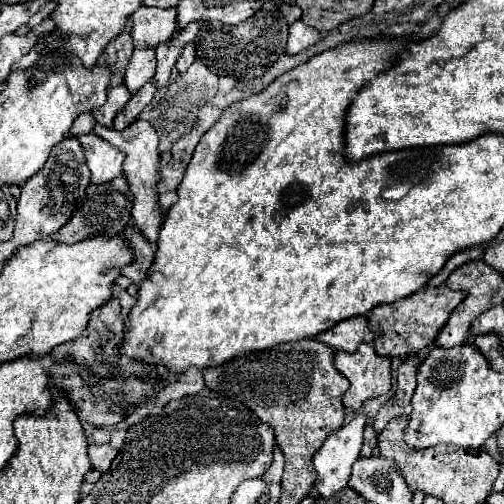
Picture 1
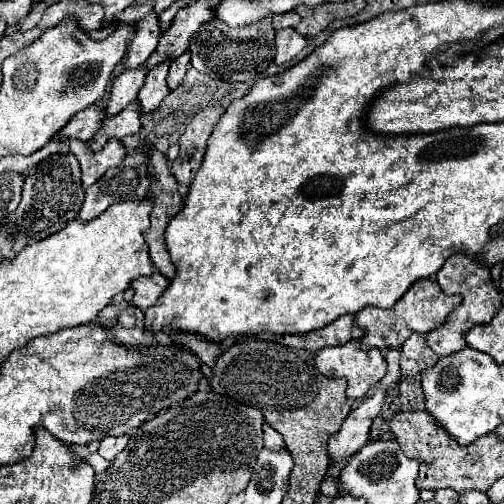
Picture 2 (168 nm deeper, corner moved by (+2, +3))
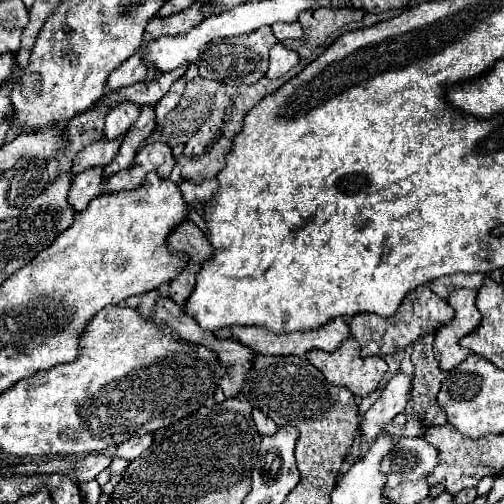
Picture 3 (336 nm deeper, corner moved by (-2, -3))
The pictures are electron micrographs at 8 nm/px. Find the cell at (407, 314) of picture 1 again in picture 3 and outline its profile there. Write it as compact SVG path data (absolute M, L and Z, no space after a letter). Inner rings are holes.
M420 285L404 297L396 315L392 315L392 317L380 317L380 315L374 315L374 313L354 315L352 321L350 321L350 331L352 331L352 337L360 343L362 355L382 357L382 355L394 353L398 347L406 347L410 343L414 343L424 333L434 333L440 325L448 323L452 317L454 317L454 311L446 303L446 299L440 299L426 285Z

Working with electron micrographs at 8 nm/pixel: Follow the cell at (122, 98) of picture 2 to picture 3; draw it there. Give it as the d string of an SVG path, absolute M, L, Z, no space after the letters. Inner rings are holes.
M118 103L116 109L112 109L106 115L104 123L104 139L120 139L128 133L128 129L134 125L134 121L140 115L140 107L134 103Z

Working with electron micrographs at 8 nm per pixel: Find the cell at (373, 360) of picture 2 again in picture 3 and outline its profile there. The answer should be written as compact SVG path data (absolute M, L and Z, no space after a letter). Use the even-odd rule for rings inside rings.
M346 339L334 353L308 351L308 361L324 373L328 383L344 385L358 397L370 395L388 371L382 357L362 357L356 339Z

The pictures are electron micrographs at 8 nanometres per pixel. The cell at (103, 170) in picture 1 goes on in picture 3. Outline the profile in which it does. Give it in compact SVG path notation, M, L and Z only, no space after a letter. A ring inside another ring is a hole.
M94 167L94 169L86 169L84 173L78 173L72 181L72 187L68 191L68 203L72 207L72 211L80 213L88 207L88 203L98 197L104 191L102 185L102 169Z

